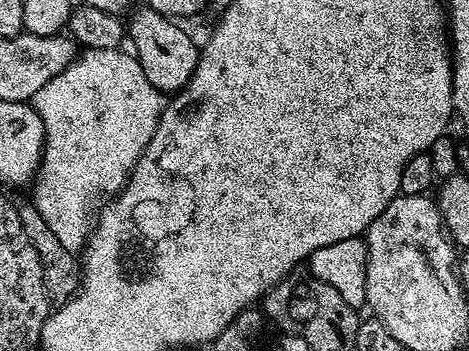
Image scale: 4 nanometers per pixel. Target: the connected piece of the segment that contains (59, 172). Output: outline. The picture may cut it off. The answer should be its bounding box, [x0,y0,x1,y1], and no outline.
[32,48,164,254]

